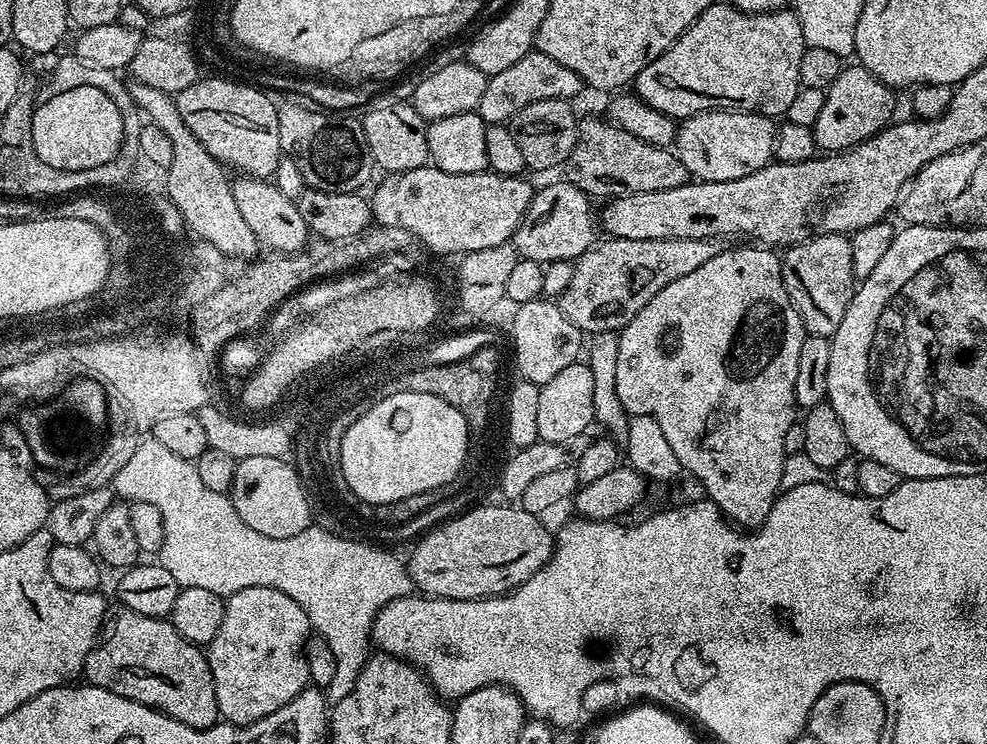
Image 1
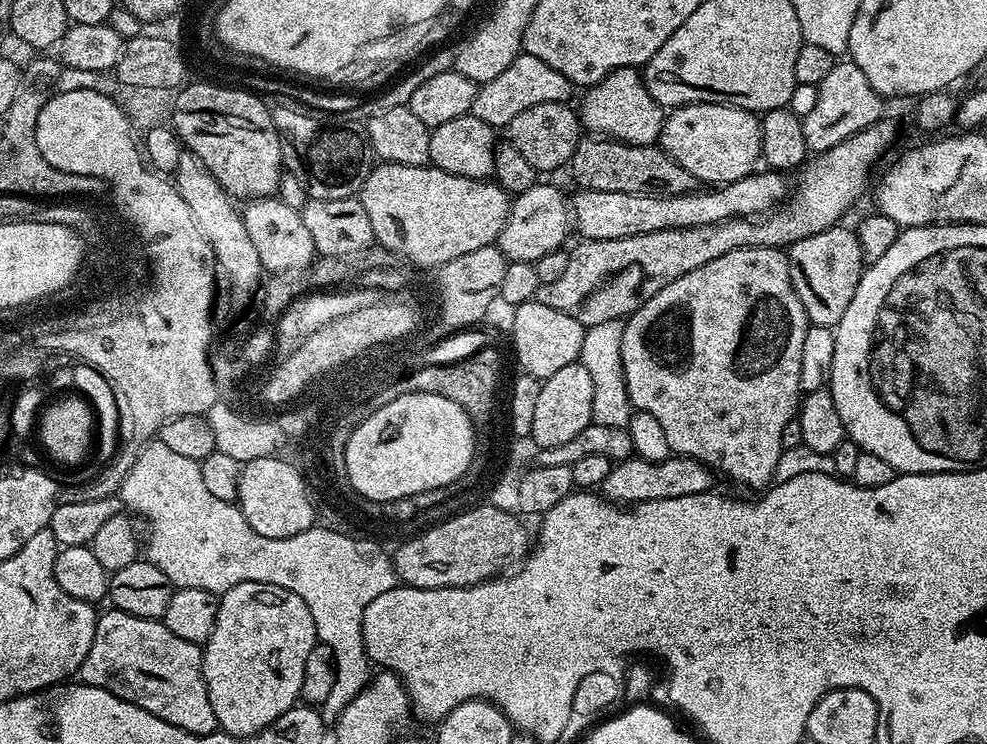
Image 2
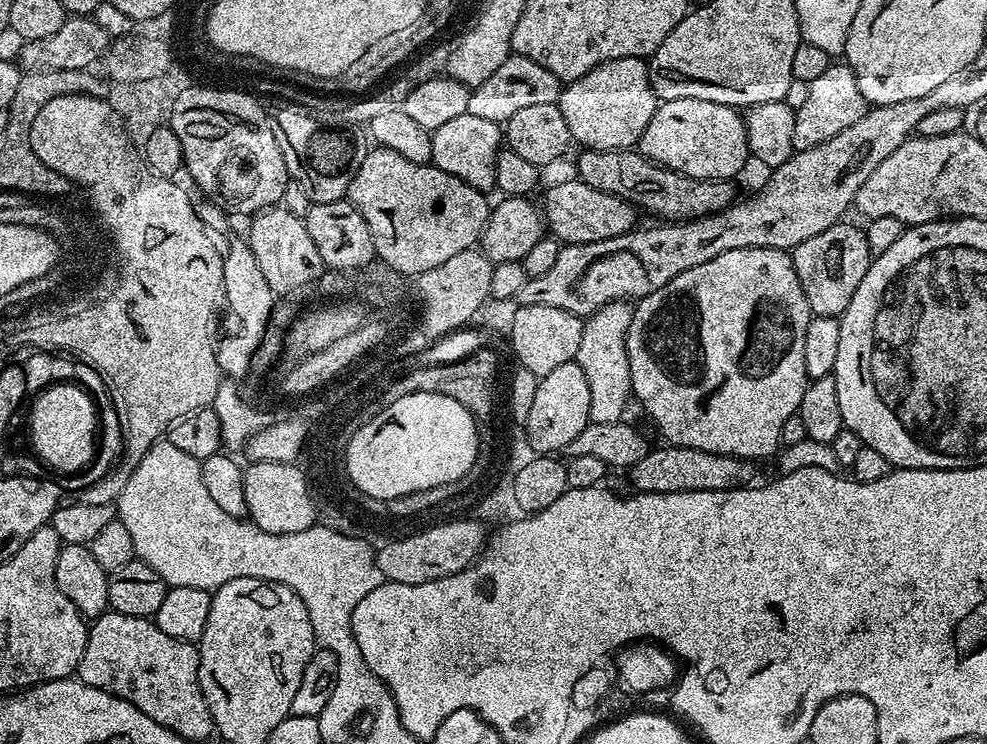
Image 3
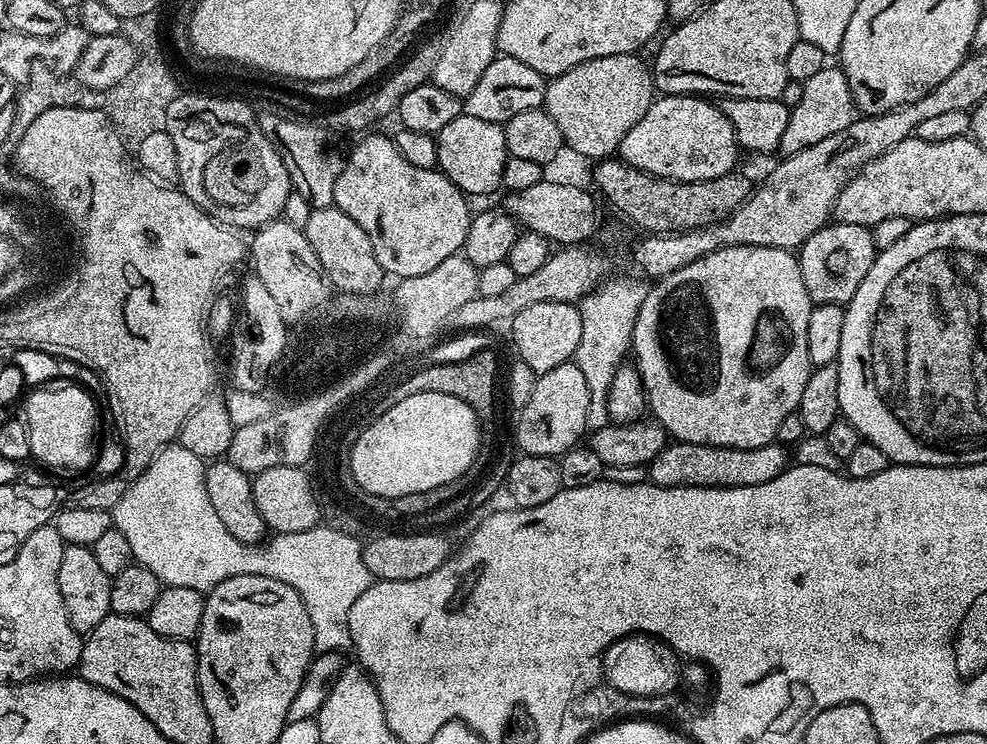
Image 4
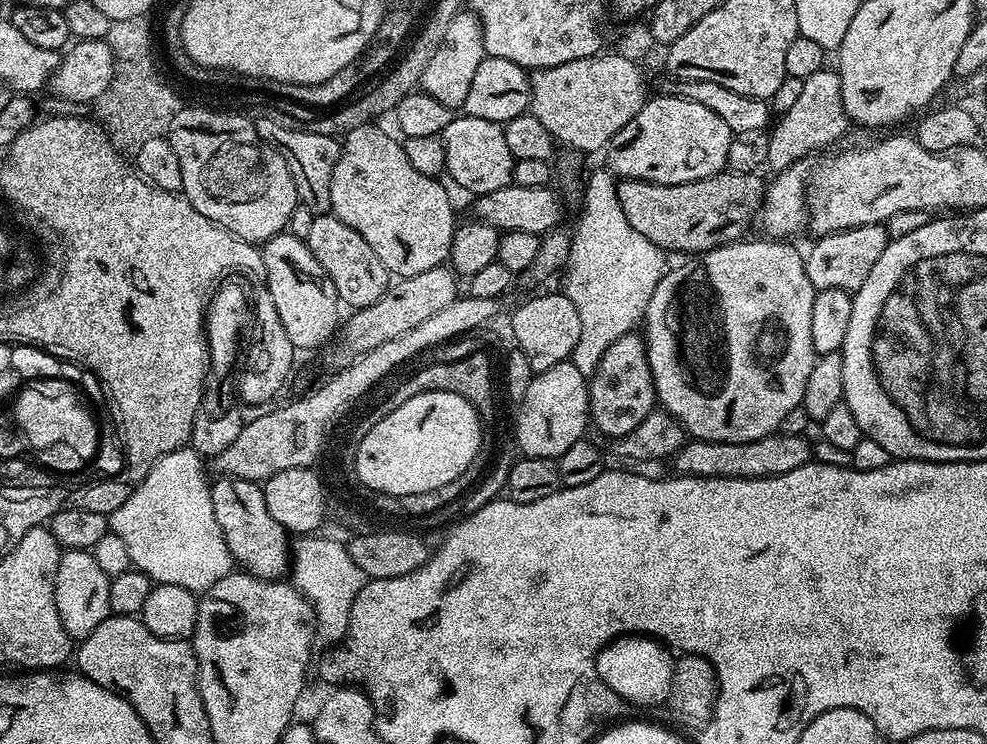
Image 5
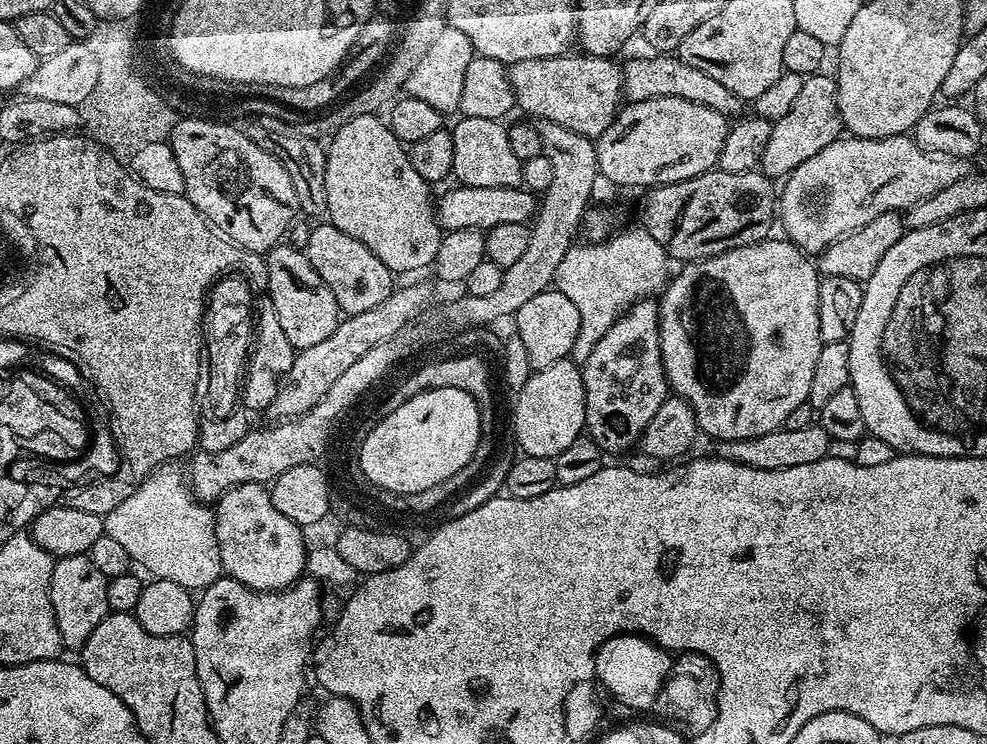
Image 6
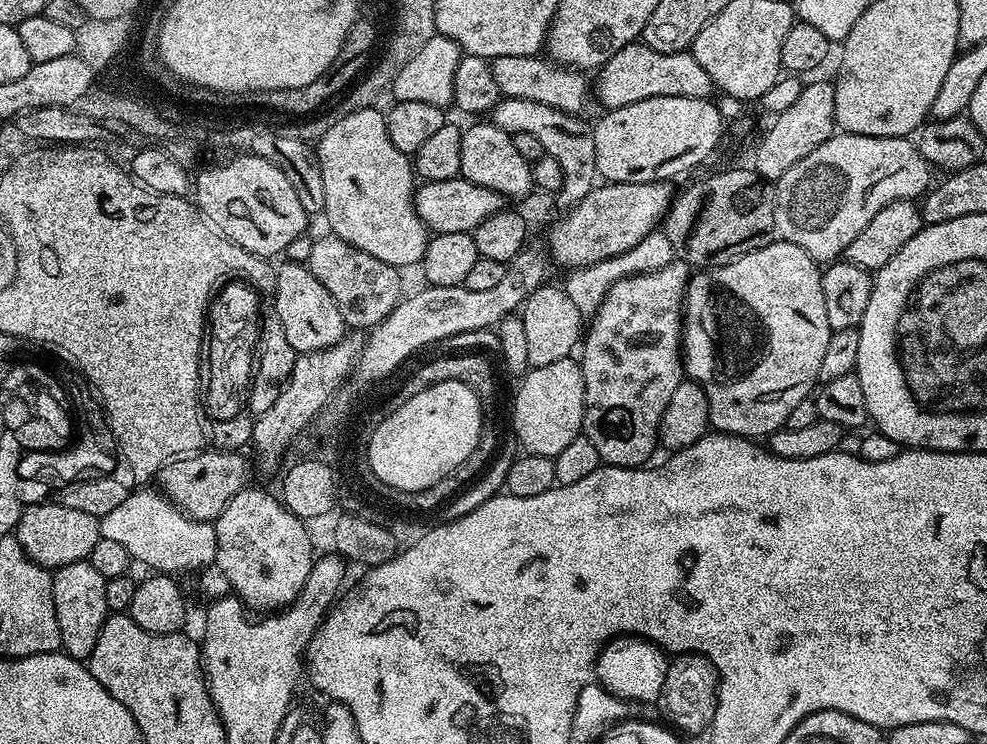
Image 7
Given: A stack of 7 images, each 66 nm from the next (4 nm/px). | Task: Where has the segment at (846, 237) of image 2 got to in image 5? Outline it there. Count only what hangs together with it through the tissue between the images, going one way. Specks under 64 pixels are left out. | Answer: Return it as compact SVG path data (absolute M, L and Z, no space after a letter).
M867 224L857 228L847 228L829 236L821 236L815 241L816 245L804 256L806 274L818 290L841 288L855 293L856 289L862 286L862 282L866 282L866 274L874 270L874 262L882 258L889 242L888 229L884 224Z

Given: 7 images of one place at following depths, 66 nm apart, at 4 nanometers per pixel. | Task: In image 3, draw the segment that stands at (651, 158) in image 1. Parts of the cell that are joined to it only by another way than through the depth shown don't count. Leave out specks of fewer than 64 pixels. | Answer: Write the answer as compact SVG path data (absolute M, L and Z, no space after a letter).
M589 148L579 153L575 175L586 186L614 194L629 200L637 209L653 212L664 222L697 220L700 216L713 216L737 199L732 180L695 180L647 160L639 150L594 150Z

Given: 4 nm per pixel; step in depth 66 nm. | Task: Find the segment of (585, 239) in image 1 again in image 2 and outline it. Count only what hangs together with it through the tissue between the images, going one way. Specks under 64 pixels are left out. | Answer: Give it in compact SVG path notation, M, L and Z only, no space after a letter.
M537 182L530 190L515 193L508 210L508 220L498 239L500 253L509 261L535 264L542 254L561 251L570 232L570 204L552 184Z

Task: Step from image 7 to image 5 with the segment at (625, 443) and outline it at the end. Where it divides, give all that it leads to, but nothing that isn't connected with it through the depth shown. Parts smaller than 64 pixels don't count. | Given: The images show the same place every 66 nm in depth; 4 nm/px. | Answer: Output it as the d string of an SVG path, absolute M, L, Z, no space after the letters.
M635 331L618 338L602 354L588 386L588 411L591 423L611 438L630 434L646 414L657 407L656 387L648 361L648 345L643 335Z

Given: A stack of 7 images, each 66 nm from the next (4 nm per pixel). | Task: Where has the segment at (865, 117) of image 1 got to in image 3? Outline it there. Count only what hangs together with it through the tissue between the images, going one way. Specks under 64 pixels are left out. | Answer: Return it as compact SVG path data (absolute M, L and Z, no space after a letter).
M846 62L829 63L828 69L820 77L809 83L806 102L796 110L794 118L794 146L796 151L810 150L822 142L830 142L834 134L842 134L846 126L854 126L858 118L862 118L866 105L862 98L862 90L858 90L858 78L854 78L854 70Z

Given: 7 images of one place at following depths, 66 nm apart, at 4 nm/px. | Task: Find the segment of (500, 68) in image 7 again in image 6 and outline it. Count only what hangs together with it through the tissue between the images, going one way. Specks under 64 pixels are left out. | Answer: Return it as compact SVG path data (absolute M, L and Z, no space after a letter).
M572 55L526 58L526 62L507 65L508 77L516 91L519 111L529 112L537 121L558 122L558 126L566 126L574 134L595 138L614 122L622 107L622 68L607 56Z

